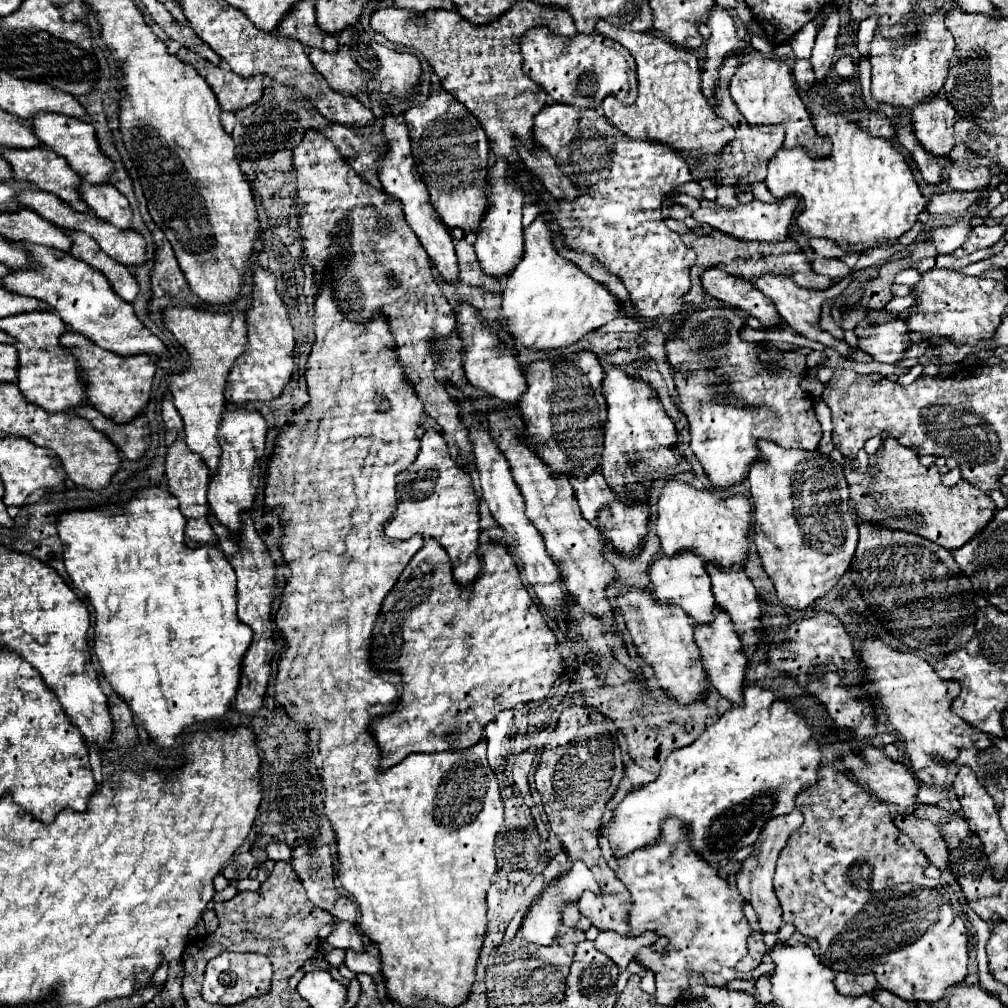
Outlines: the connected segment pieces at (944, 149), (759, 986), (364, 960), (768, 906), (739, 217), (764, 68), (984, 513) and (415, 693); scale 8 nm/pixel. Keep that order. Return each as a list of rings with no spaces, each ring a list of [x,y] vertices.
[[[944,92],[932,96],[932,100],[920,102],[910,112],[920,144],[934,156],[950,154],[950,150],[954,148],[956,110],[948,104]]]
[[[771,974],[760,976],[760,978],[756,980],[756,984],[754,984],[754,988],[756,988],[754,994],[756,994],[756,998],[758,998],[760,1004],[768,1004],[770,1000],[773,1000],[770,976]]]
[[[346,950],[346,962],[344,962],[350,970],[354,972],[366,972],[370,974],[376,984],[382,982],[382,976],[380,976],[380,960],[368,952],[362,952],[362,954],[356,954],[352,950]]]
[[[752,854],[744,862],[744,874],[738,880],[738,890],[744,900],[752,904],[764,932],[778,932],[782,924],[782,910],[774,894],[772,876],[778,854]]]
[[[786,196],[774,204],[766,204],[760,200],[752,200],[748,204],[738,204],[736,208],[718,208],[718,210],[706,210],[698,208],[692,212],[692,218],[698,222],[704,222],[724,234],[730,234],[740,240],[760,240],[760,242],[784,242],[788,240],[788,226],[792,224],[792,214],[796,210],[798,198]]]
[[[736,54],[736,56],[740,64],[736,68],[736,74],[728,82],[728,90],[738,110],[748,120],[748,124],[782,124],[784,122],[784,128],[786,128],[784,148],[804,146],[816,158],[829,156],[832,144],[827,137],[820,137],[816,134],[812,118],[796,90],[788,64],[782,60],[766,58],[762,54]]]
[[[886,436],[884,444],[876,450],[874,466],[868,466],[864,472],[856,466],[858,462],[854,458],[846,458],[844,474],[850,486],[854,514],[858,520],[866,520],[880,528],[912,532],[954,550],[966,544],[994,516],[996,506],[986,492],[980,492],[966,480],[960,480],[952,488],[944,486],[938,466],[922,466],[918,454],[912,452],[912,448],[904,448],[894,436]]]
[[[428,538],[382,604],[372,636],[372,664],[402,674],[402,696],[394,714],[372,722],[372,734],[382,750],[380,768],[402,762],[410,752],[462,750],[476,744],[482,728],[500,710],[546,698],[552,684],[564,674],[562,658],[556,652],[556,634],[548,628],[540,608],[522,584],[512,554],[506,546],[488,542],[478,546],[478,556],[482,560],[478,578],[468,586],[460,586],[452,576],[446,550],[438,540]]]

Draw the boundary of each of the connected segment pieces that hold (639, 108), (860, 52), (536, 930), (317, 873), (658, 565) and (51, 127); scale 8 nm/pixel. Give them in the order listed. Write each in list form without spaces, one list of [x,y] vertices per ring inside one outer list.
[[[606,20],[596,22],[596,32],[616,40],[628,52],[634,56],[636,66],[638,66],[638,98],[632,106],[624,106],[615,96],[608,96],[601,104],[603,115],[614,124],[622,134],[632,136],[632,138],[642,138],[642,140],[654,140],[654,142],[664,142],[670,144],[674,150],[680,150],[684,154],[692,154],[694,158],[700,158],[702,154],[718,154],[724,144],[728,144],[734,138],[734,128],[720,116],[714,114],[714,108],[708,104],[708,98],[702,94],[700,88],[700,66],[698,58],[690,50],[682,50],[658,36],[652,36],[650,32],[628,32],[622,28],[612,26]]]
[[[872,14],[872,16],[868,16],[868,18],[864,18],[862,22],[860,22],[860,26],[858,26],[858,32],[856,32],[856,60],[860,58],[860,56],[868,56],[868,52],[870,52],[870,40],[872,40],[872,36],[874,36],[874,30],[876,30],[876,26],[878,26],[878,16],[876,14]]]
[[[574,860],[572,866],[560,874],[558,878],[554,878],[534,900],[534,904],[528,908],[522,926],[518,928],[518,936],[530,944],[540,944],[540,946],[548,946],[558,938],[558,928],[562,924],[562,912],[566,908],[566,904],[570,902],[578,902],[578,898],[582,896],[584,890],[592,890],[592,892],[600,892],[600,884],[596,882],[592,870],[582,862],[582,860]]]
[[[298,846],[292,850],[292,868],[298,874],[300,882],[306,888],[310,902],[326,912],[330,912],[338,920],[356,922],[356,906],[350,898],[342,896],[334,888],[332,874],[332,848],[330,846]]]
[[[664,552],[658,554],[658,558],[652,560],[650,564],[650,580],[654,584],[652,592],[654,598],[660,602],[672,602],[680,608],[684,608],[686,614],[690,614],[696,622],[706,624],[712,622],[712,612],[714,612],[714,596],[710,590],[710,578],[704,570],[704,562],[700,560],[700,556],[692,554],[692,552],[676,552],[676,556],[664,556]]]
[[[40,112],[40,116],[32,118],[34,132],[40,142],[50,146],[58,156],[66,158],[72,170],[88,184],[106,184],[114,174],[114,162],[102,152],[96,130],[86,120],[72,120],[70,116],[52,116],[52,112]]]

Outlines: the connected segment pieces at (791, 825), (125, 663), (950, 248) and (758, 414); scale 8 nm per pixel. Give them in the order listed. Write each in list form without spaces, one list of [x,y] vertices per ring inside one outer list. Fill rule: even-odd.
[[[792,810],[788,816],[778,816],[768,820],[768,824],[762,828],[760,844],[764,852],[780,852],[786,846],[788,836],[802,824],[802,812]]]
[[[158,486],[140,490],[127,505],[115,512],[62,512],[58,518],[58,536],[64,544],[64,566],[68,576],[72,578],[72,584],[88,596],[88,600],[94,606],[96,612],[96,626],[94,626],[94,652],[98,656],[102,676],[112,686],[112,690],[128,704],[134,718],[142,724],[146,734],[150,736],[152,744],[160,752],[172,752],[178,736],[190,728],[196,722],[208,722],[208,720],[220,720],[228,714],[232,708],[232,700],[240,686],[240,662],[252,642],[252,630],[238,620],[236,614],[236,574],[224,554],[218,548],[196,548],[190,550],[184,542],[184,526],[186,518],[182,516],[178,508],[178,500]]]
[[[966,214],[960,218],[960,222],[956,226],[950,226],[950,228],[940,226],[940,228],[924,230],[924,232],[920,232],[920,238],[924,242],[932,244],[938,250],[938,254],[952,254],[966,240],[966,236],[972,228],[970,218],[972,218],[972,214]]]
[[[702,308],[684,314],[664,342],[680,400],[678,410],[690,424],[690,448],[716,488],[746,478],[750,462],[760,458],[756,448],[760,438],[772,440],[782,448],[806,450],[816,450],[822,438],[814,404],[800,388],[808,372],[804,360],[788,360],[784,350],[764,342],[742,340],[740,330],[744,326],[746,320],[738,308]],[[720,388],[742,406],[724,402]]]

